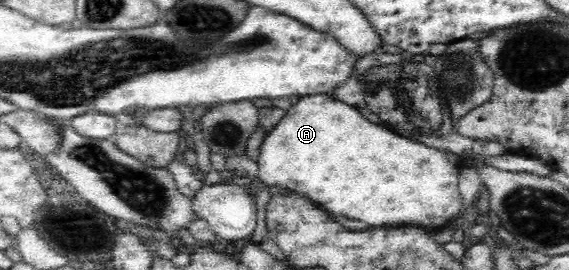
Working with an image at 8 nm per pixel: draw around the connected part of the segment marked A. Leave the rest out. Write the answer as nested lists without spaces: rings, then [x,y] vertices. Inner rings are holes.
[[[320,93],[316,95],[302,95],[295,105],[291,105],[285,111],[284,117],[276,123],[272,130],[266,134],[264,142],[260,145],[258,151],[258,172],[257,178],[264,183],[266,187],[278,186],[282,189],[295,189],[304,192],[308,196],[312,196],[312,200],[316,200],[324,209],[336,213],[336,215],[344,215],[348,219],[358,219],[358,221],[366,221],[372,223],[372,227],[378,227],[380,223],[394,223],[394,221],[414,221],[420,225],[434,225],[435,230],[445,227],[448,221],[457,218],[457,214],[463,206],[463,200],[459,190],[459,174],[461,168],[465,165],[464,160],[456,156],[450,150],[442,150],[441,148],[430,147],[420,143],[401,137],[370,123],[368,119],[364,119],[358,109],[342,103],[328,93]]]

